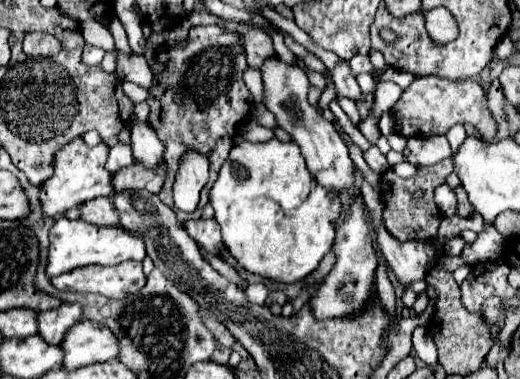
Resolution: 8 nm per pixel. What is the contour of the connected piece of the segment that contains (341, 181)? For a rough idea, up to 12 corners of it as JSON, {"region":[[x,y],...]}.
{"region":[[263,63],[265,107],[301,147],[315,181],[353,189],[333,123],[307,101],[301,67]]}

